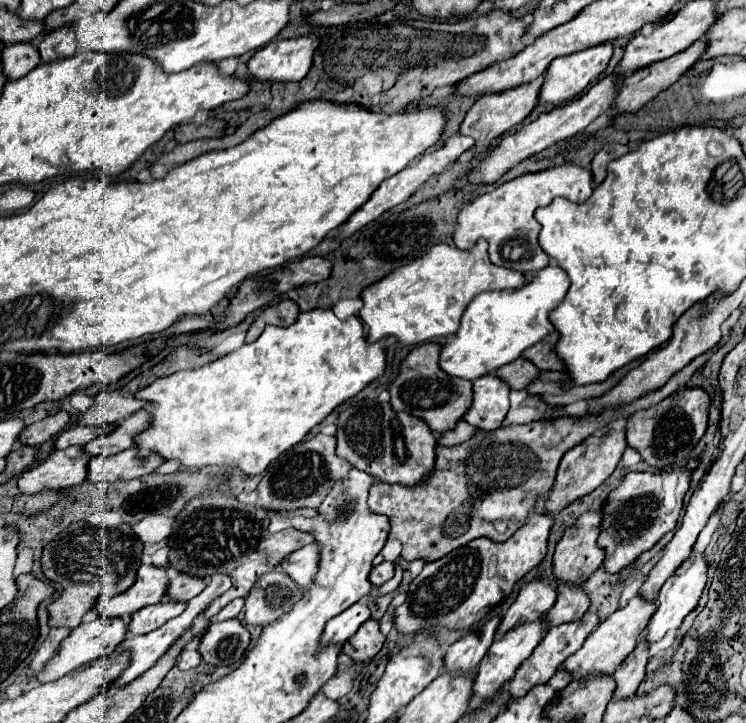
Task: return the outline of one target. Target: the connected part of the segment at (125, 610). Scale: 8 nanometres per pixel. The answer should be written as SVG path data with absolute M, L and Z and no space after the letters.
M141 566L137 570L137 578L131 588L117 596L99 596L95 600L95 608L91 614L99 618L123 618L131 616L133 612L157 604L167 588L167 568L155 568L155 566Z

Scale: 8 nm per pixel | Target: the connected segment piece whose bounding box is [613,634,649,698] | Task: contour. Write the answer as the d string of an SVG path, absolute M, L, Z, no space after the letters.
M641 634L637 648L613 672L613 678L617 682L617 690L615 690L613 698L625 698L625 696L633 696L637 692L639 684L645 680L647 660L649 660L649 644L645 640L645 634Z

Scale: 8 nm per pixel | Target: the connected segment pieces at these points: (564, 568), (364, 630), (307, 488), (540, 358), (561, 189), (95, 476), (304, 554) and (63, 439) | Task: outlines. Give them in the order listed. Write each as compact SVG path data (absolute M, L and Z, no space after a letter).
M603 504L599 510L593 512L583 512L577 522L573 526L569 526L561 540L557 542L555 548L555 556L553 556L553 574L561 580L561 582L569 582L569 584L577 584L581 586L603 562L605 552L599 548L597 538L599 538L599 524L603 518Z
M367 620L361 628L343 644L343 652L355 662L371 660L383 646L385 636L379 632L379 620Z
M317 434L311 440L305 440L289 452L281 454L273 464L269 464L267 474L259 482L257 490L249 494L239 494L237 498L241 502L267 508L267 510L295 510L295 508L317 508L321 500L325 498L325 492L329 492L329 484L333 480L339 480L341 476L349 474L351 464L345 462L335 454L335 438Z
M551 332L541 342L533 344L533 348L523 350L521 356L533 362L539 370L563 370L563 364L555 358L555 352L551 350L555 342L557 342L557 332Z
M563 164L563 166L553 166L537 174L525 174L519 176L511 182L501 184L493 192L487 192L467 204L459 216L457 216L457 226L453 232L453 242L457 248L465 250L475 244L475 240L485 238L489 244L489 260L495 266L503 266L515 272L529 274L533 270L541 270L549 264L549 256L541 252L537 236L539 236L539 224L533 218L533 212L539 206L551 204L555 196L569 198L571 202L585 202L593 194L593 180L591 172L575 166L575 164Z
M129 448L111 456L93 456L87 468L87 480L91 482L117 482L131 480L151 474L159 464L161 456L149 456L149 460L137 460L137 450Z
M307 544L287 556L279 566L299 588L307 588L313 582L313 572L317 572L317 544Z
M115 424L113 426L101 426L101 428L89 428L89 426L73 426L73 428L67 428L61 434L57 434L57 438L55 438L55 450L63 450L67 446L83 446L89 440L97 438L99 434L111 432L113 428L115 428Z

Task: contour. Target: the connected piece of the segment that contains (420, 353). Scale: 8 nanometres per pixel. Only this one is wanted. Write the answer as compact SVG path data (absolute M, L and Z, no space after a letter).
M421 344L409 352L409 356L401 362L399 374L391 384L391 406L397 408L397 412L409 412L429 424L429 428L439 434L445 430L451 430L455 426L463 412L469 408L471 400L471 382L469 380L457 380L455 376L445 376L441 368L437 368L437 356L439 356L439 344Z

